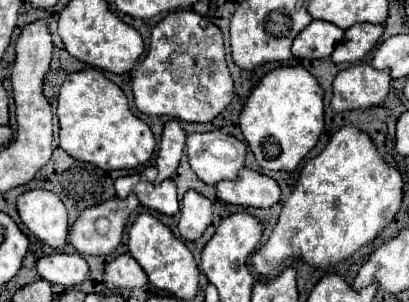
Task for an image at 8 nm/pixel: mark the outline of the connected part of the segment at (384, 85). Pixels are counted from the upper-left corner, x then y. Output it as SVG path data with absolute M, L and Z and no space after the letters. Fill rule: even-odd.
M355 64L335 76L331 108L343 112L377 106L389 94L389 86L389 70L379 72L371 64Z

